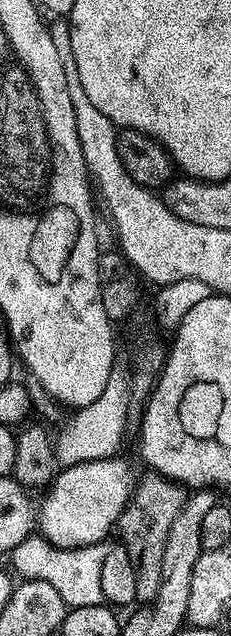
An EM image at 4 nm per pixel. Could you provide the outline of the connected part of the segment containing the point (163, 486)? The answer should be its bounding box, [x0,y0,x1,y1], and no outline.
[116,477,187,605]

